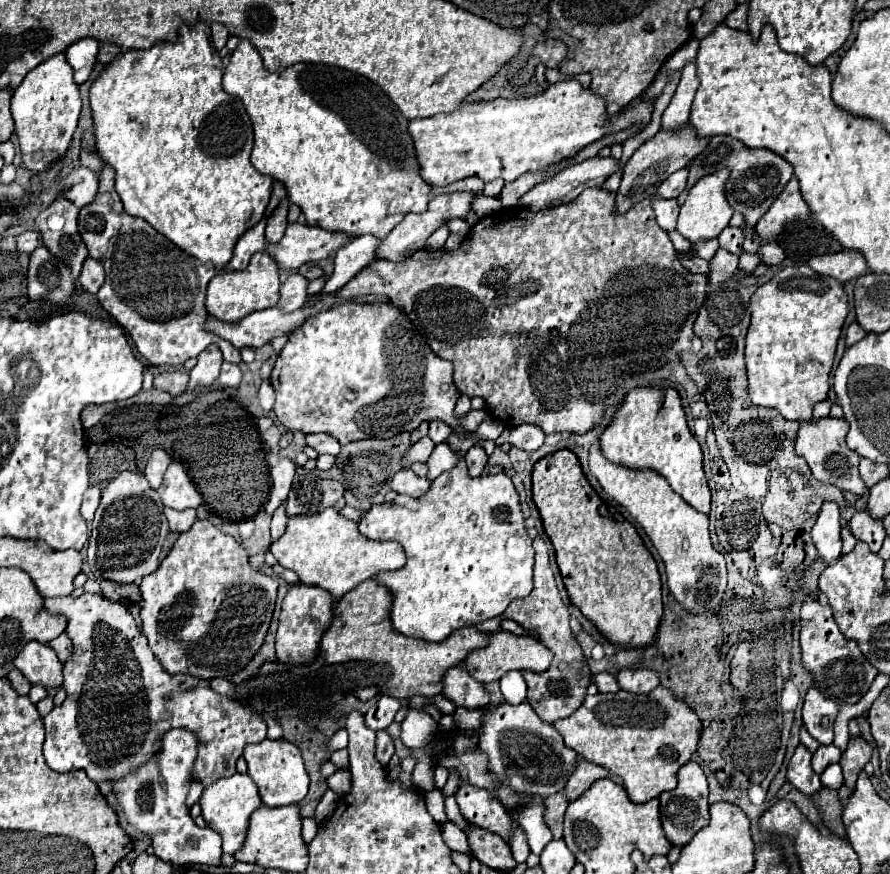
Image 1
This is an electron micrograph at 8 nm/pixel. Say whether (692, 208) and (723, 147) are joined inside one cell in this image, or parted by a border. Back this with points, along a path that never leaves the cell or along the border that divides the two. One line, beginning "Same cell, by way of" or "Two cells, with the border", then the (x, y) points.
Two cells, with the border (689, 189), (700, 178), (707, 176), (709, 173), (714, 173), (724, 168), (730, 169), (730, 179), (726, 184), (726, 196), (735, 211)

